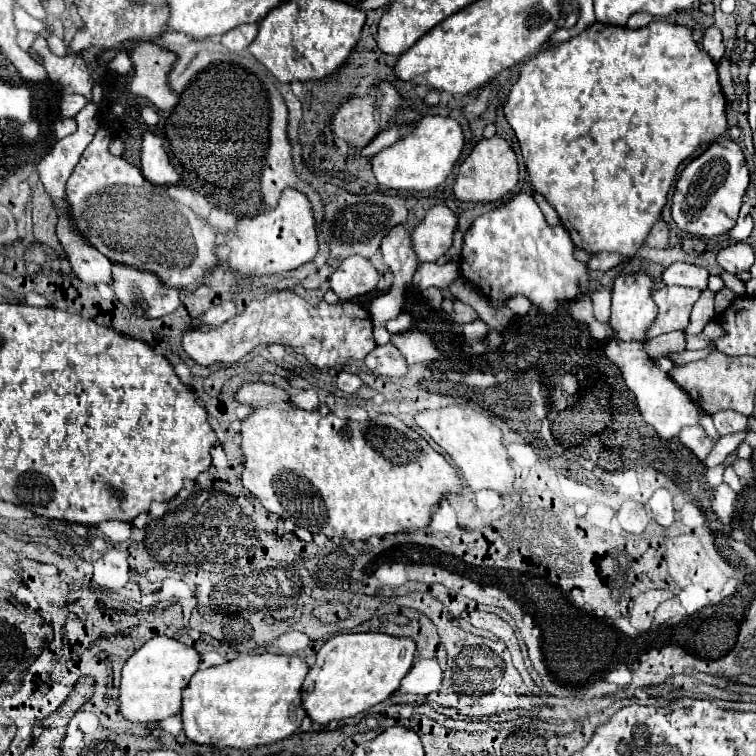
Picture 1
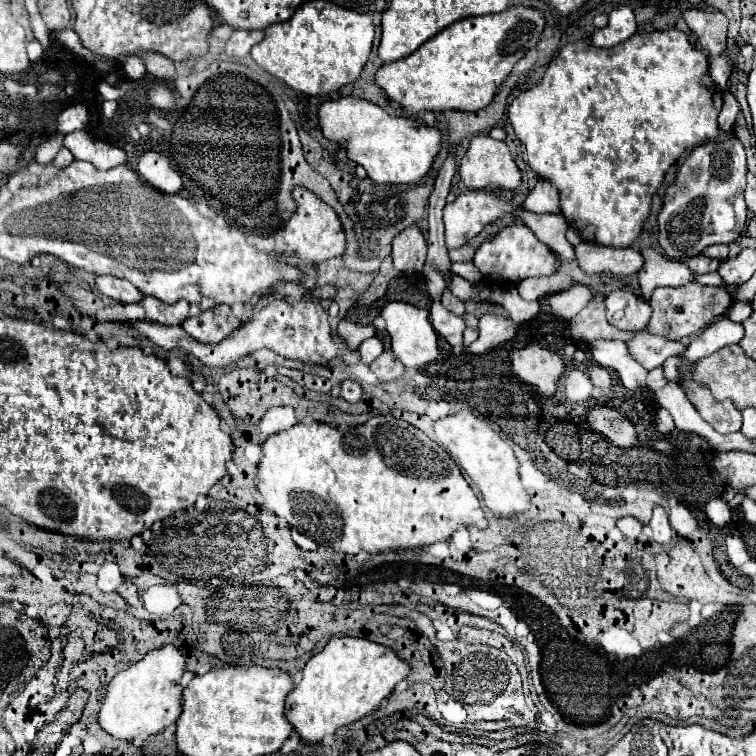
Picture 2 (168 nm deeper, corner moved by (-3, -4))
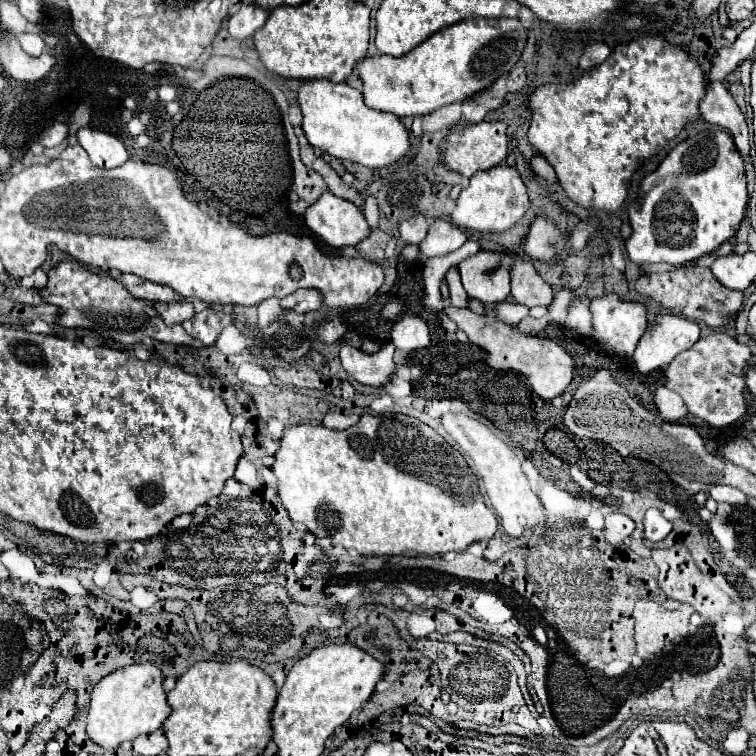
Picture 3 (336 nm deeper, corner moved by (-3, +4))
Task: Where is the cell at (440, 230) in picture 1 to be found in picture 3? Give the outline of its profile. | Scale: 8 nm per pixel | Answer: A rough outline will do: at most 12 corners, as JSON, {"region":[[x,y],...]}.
{"region":[[495,166],[471,176],[453,222],[511,228],[529,208],[521,174]]}

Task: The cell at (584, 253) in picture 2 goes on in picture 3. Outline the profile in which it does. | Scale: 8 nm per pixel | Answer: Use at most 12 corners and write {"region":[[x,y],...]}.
{"region":[[733,138],[679,142],[627,208],[635,264],[693,262],[747,206]]}

